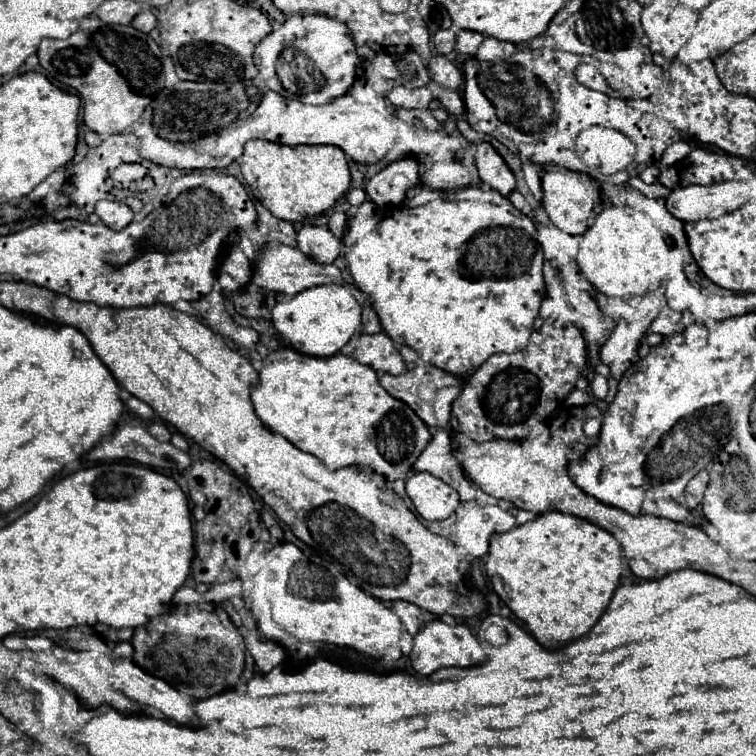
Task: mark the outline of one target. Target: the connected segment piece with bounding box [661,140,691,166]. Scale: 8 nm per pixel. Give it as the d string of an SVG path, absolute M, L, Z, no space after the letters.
M683 140L673 142L673 146L669 146L669 148L667 148L667 154L663 154L661 164L663 164L663 166L671 166L673 162L677 162L677 160L685 158L685 156L689 154L689 150L691 150L691 146L689 146L687 142L683 142Z

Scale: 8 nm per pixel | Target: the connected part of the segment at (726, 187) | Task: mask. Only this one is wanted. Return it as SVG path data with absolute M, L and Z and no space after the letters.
M725 180L725 182L717 182L717 184L691 184L691 186L681 186L675 188L669 198L667 198L667 208L669 212L679 218L681 222L697 222L697 220L713 220L719 218L727 212L739 210L741 206L747 204L749 200L749 184L747 182L739 182L739 180Z

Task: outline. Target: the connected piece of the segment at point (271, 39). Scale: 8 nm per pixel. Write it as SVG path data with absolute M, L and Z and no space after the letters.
M291 14L269 36L255 46L255 68L263 82L281 96L307 102L325 104L349 92L355 80L359 62L357 44L349 28L325 14Z

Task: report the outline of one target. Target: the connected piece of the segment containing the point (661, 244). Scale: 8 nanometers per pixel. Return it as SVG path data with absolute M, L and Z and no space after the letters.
M606 206L595 224L583 234L577 254L583 276L607 296L629 296L653 292L669 270L669 244L647 214L627 206Z

